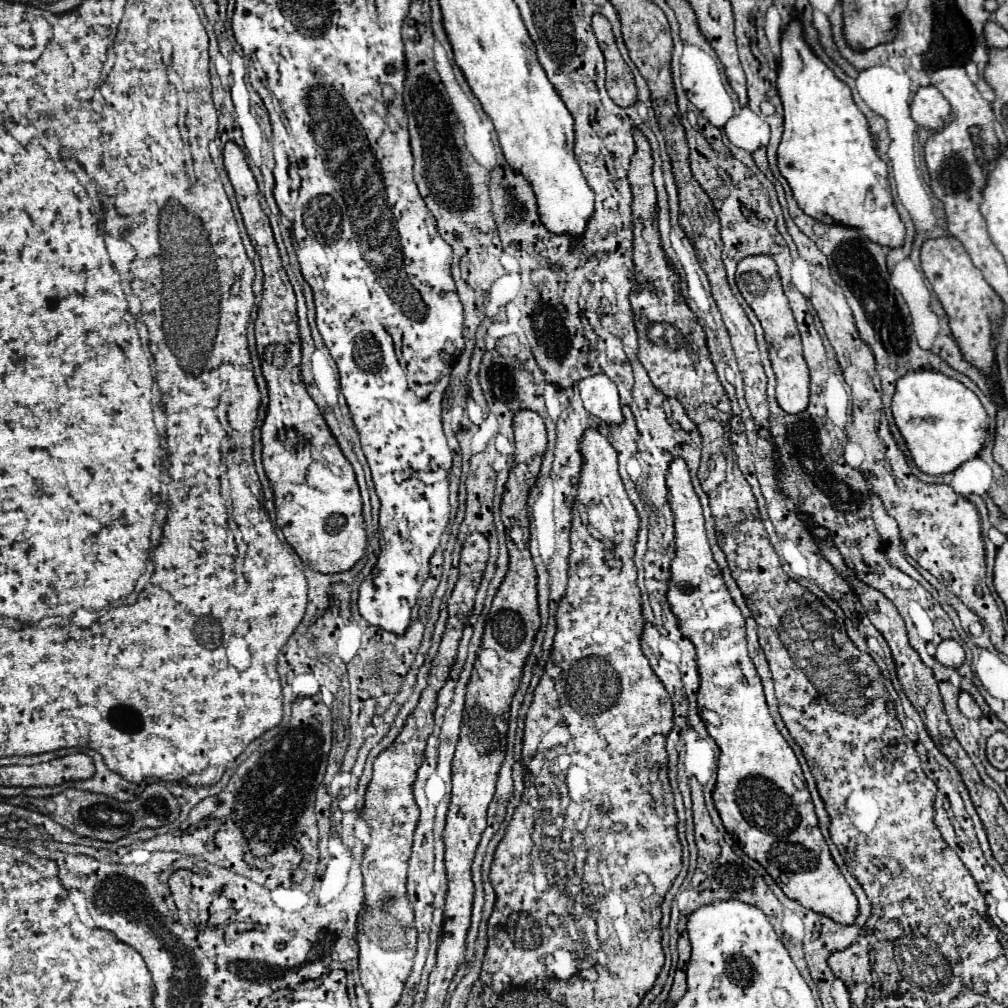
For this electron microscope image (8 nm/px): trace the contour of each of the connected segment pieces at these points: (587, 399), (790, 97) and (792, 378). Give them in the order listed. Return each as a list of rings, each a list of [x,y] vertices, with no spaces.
[[[606,374],[584,378],[578,388],[580,388],[584,408],[590,414],[596,414],[602,422],[608,422],[608,424],[624,422],[624,416],[620,410],[618,388]]]
[[[794,12],[794,18],[784,28],[780,48],[782,54],[776,88],[784,106],[784,134],[778,148],[778,168],[788,180],[796,202],[804,212],[808,212],[808,216],[816,220],[852,226],[862,236],[868,236],[868,240],[880,246],[900,248],[904,244],[906,228],[888,190],[888,166],[876,152],[876,142],[870,134],[868,120],[854,104],[848,84],[838,80],[834,72],[806,44],[804,26],[798,18],[798,12]]]
[[[748,256],[738,264],[736,282],[738,282],[738,288],[744,296],[744,300],[750,304],[750,308],[758,316],[758,320],[766,332],[766,342],[778,354],[778,356],[770,356],[770,362],[772,362],[776,382],[778,382],[776,400],[778,400],[780,408],[788,414],[798,414],[798,412],[806,410],[808,400],[810,400],[810,374],[806,370],[806,360],[802,356],[802,342],[800,342],[798,326],[794,322],[788,300],[782,292],[776,262],[772,260],[772,256]]]

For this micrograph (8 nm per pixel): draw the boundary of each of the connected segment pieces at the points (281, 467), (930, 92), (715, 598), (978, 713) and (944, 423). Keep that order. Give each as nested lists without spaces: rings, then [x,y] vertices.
[[[262,360],[262,372],[272,400],[262,426],[262,460],[268,480],[274,484],[276,522],[306,566],[322,574],[346,572],[366,552],[362,498],[354,468],[308,396],[306,386],[292,382],[292,366],[276,368]]]
[[[934,86],[918,88],[910,104],[912,120],[926,130],[942,130],[950,116],[950,104]]]
[[[684,460],[670,464],[668,490],[668,502],[676,514],[676,558],[672,562],[668,602],[680,620],[680,630],[698,650],[702,678],[698,704],[700,708],[714,710],[722,720],[718,728],[707,727],[720,748],[718,782],[712,794],[714,804],[726,832],[752,860],[768,870],[790,900],[838,924],[854,924],[858,900],[832,860],[818,828],[818,816],[804,784],[800,762],[768,712],[760,676],[746,652],[744,616],[734,604],[712,556],[702,506]]]
[[[960,692],[960,698],[958,698],[958,708],[960,712],[966,716],[966,718],[982,718],[982,708],[974,702],[974,698],[968,694],[968,692]]]
[[[910,370],[900,376],[892,398],[892,416],[916,466],[932,476],[954,472],[960,464],[974,458],[982,450],[988,432],[986,410],[978,396],[956,378],[938,370]]]

